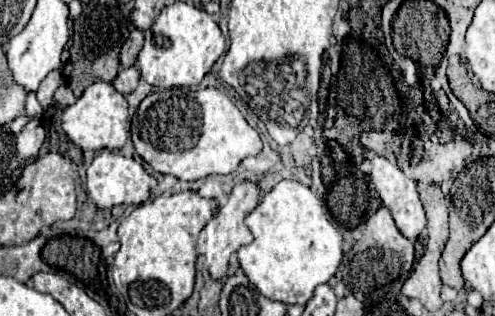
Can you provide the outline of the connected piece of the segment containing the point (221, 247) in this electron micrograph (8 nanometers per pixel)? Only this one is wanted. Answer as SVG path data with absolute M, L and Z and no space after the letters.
M242 180L238 182L228 200L218 208L218 214L204 226L204 230L200 232L200 238L198 238L198 254L206 256L206 262L208 262L208 272L212 278L220 280L226 276L226 270L228 270L228 262L230 262L230 256L242 246L242 244L250 244L252 242L252 234L248 230L248 226L244 224L244 218L246 214L256 208L258 204L258 196L260 196L260 186L252 180Z

